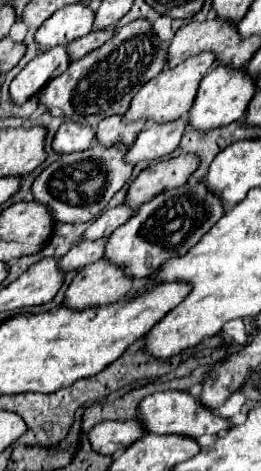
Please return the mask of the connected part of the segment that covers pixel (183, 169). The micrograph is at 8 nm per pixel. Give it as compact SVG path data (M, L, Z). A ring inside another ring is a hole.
M180 155L170 161L152 163L130 183L124 205L132 207L132 211L138 211L144 203L152 201L158 193L184 185L190 173L196 171L196 167L198 167L196 155Z

